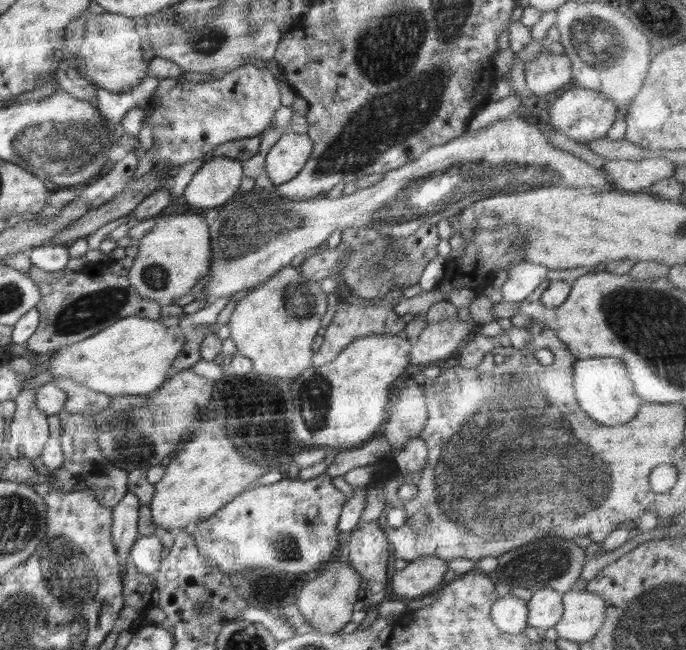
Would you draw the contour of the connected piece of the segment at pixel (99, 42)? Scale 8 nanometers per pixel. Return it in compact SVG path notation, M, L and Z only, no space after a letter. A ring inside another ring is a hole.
M107 11L100 15L88 13L88 16L85 25L84 42L78 49L80 70L86 72L86 76L90 78L95 85L113 93L128 92L136 88L136 86L147 77L149 65L149 62L144 60L144 56L142 55L142 48L140 47L142 35L138 35L137 29L134 27L136 21L123 14L110 13Z

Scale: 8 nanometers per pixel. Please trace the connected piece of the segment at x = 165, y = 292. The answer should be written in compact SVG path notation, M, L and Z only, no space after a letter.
M184 212L184 214L172 214L172 216L158 216L154 228L139 239L138 254L134 258L131 269L128 273L129 283L135 291L144 298L155 300L160 306L172 304L172 300L182 298L190 292L190 289L200 280L209 274L212 262L212 249L210 249L209 223L202 215Z

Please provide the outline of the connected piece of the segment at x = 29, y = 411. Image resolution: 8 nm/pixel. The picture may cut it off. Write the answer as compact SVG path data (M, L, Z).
M21 389L19 395L13 398L15 402L15 413L10 418L10 438L6 445L7 451L13 459L26 458L35 460L42 454L44 445L49 439L47 415L45 415L36 404L36 389Z

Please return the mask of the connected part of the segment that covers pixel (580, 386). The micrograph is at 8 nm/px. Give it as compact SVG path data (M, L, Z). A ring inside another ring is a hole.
M596 357L576 360L573 366L573 387L575 398L582 406L582 410L596 422L602 422L608 426L630 422L638 414L638 408L644 403L643 398L640 398L635 391L624 364L618 358Z

